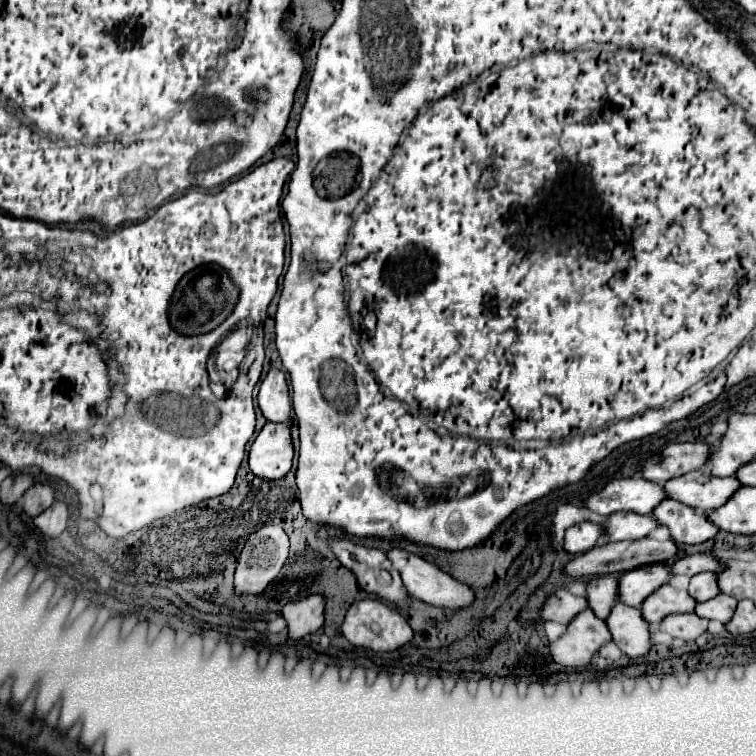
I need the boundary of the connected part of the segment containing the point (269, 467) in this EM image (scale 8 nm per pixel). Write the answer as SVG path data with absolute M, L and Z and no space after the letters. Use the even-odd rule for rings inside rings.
M266 423L250 447L250 469L254 475L274 481L292 467L292 437L286 423Z

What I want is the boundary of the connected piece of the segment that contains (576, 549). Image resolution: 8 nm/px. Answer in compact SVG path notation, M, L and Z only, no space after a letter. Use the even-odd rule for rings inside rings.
M582 521L582 523L566 529L564 549L568 553L584 553L584 551L596 547L602 537L604 537L604 525Z

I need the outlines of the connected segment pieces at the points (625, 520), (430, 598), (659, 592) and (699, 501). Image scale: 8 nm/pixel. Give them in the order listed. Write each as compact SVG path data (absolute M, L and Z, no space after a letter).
M618 511L610 515L606 525L606 539L608 541L624 541L624 539L644 539L652 529L660 527L652 515L638 515L630 511Z
M390 549L386 555L388 555L388 559L392 561L394 569L400 573L404 587L408 589L408 593L410 593L414 599L420 599L420 601L424 601L424 603L428 603L428 605L444 607L444 609L466 609L468 605L474 603L476 593L474 593L466 583L456 581L454 577L450 577L448 573L444 573L444 571L438 569L436 565L424 561L422 557L410 555L410 553L402 551L402 549Z
M676 573L674 576L671 585L662 585L656 589L656 593L652 593L652 597L642 603L642 615L648 623L660 623L666 615L672 613L694 613L696 599L690 597L686 590L691 577Z
M698 469L676 477L664 485L666 493L674 501L682 501L700 513L710 513L724 505L736 489L740 489L736 477L714 477L706 469Z

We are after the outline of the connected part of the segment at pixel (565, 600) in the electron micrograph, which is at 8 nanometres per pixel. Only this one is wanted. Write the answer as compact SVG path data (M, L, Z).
M556 589L554 595L546 601L542 609L542 617L546 621L558 621L558 623L570 623L578 613L582 613L588 607L586 597L576 597L566 589Z

